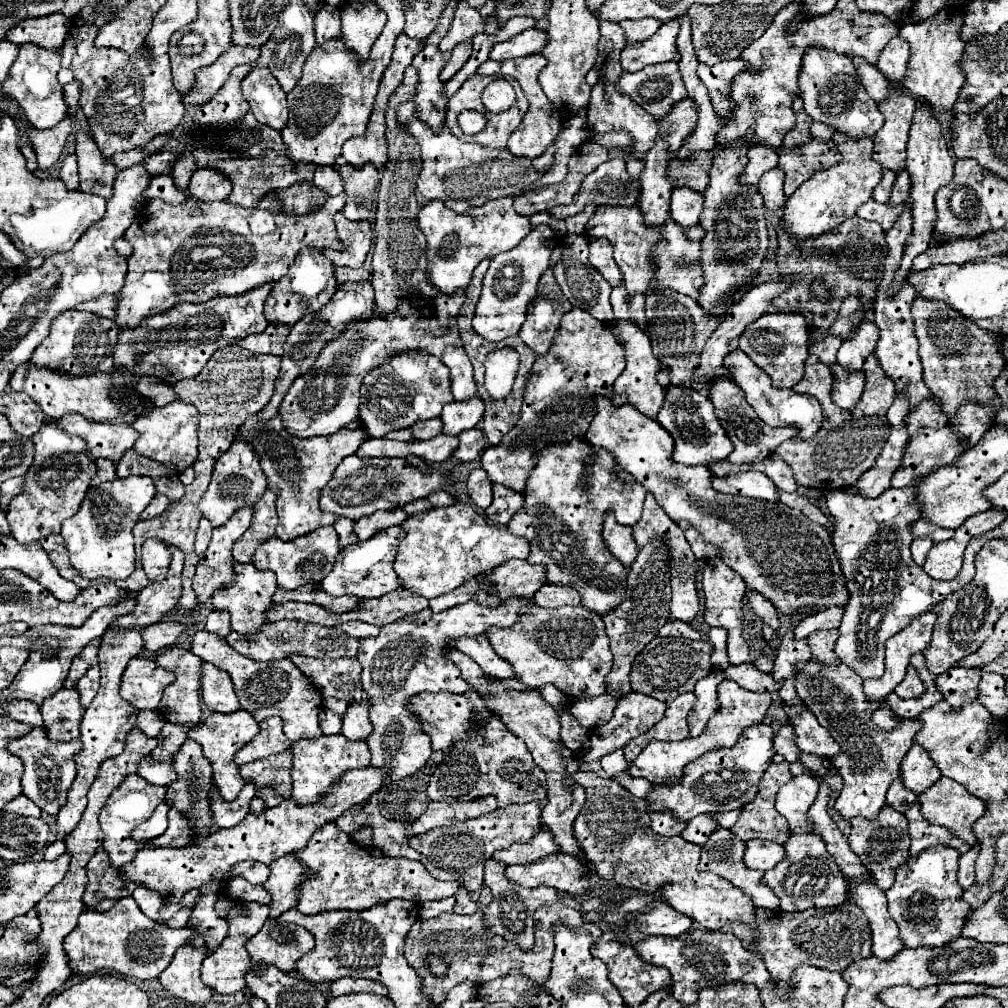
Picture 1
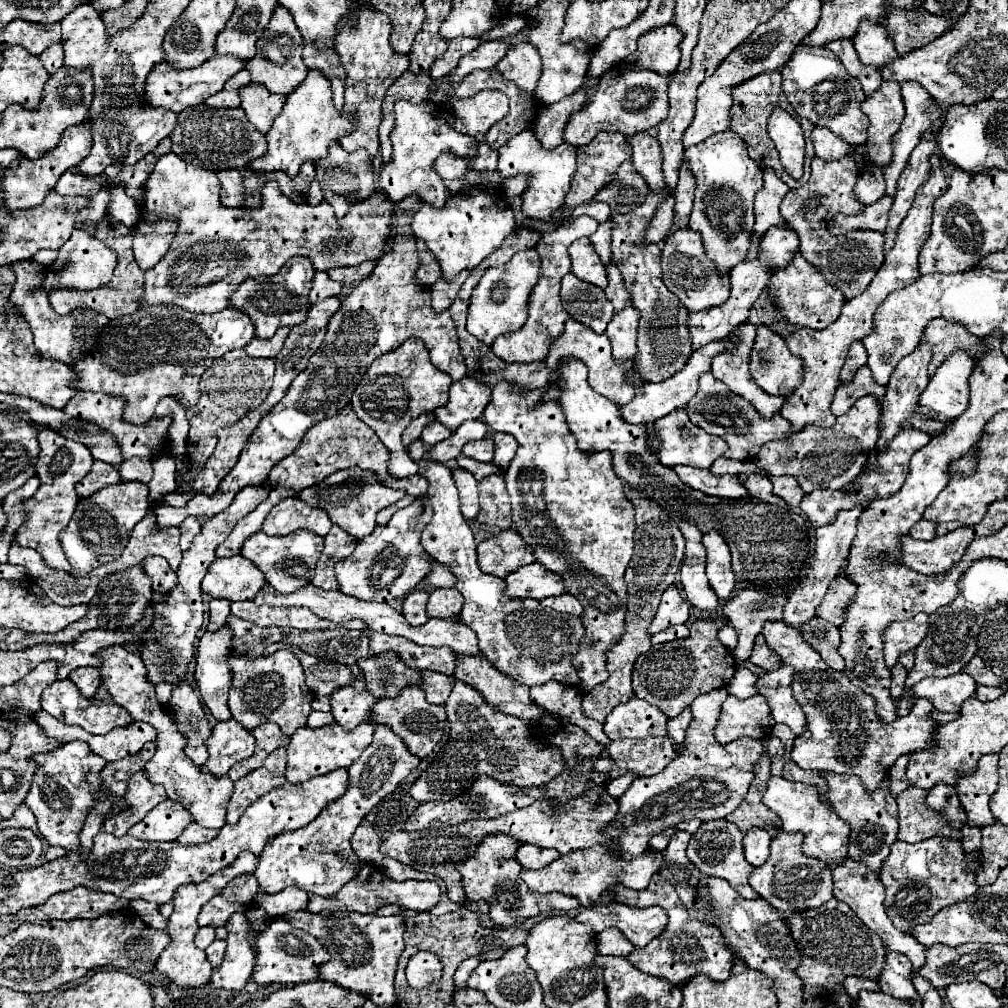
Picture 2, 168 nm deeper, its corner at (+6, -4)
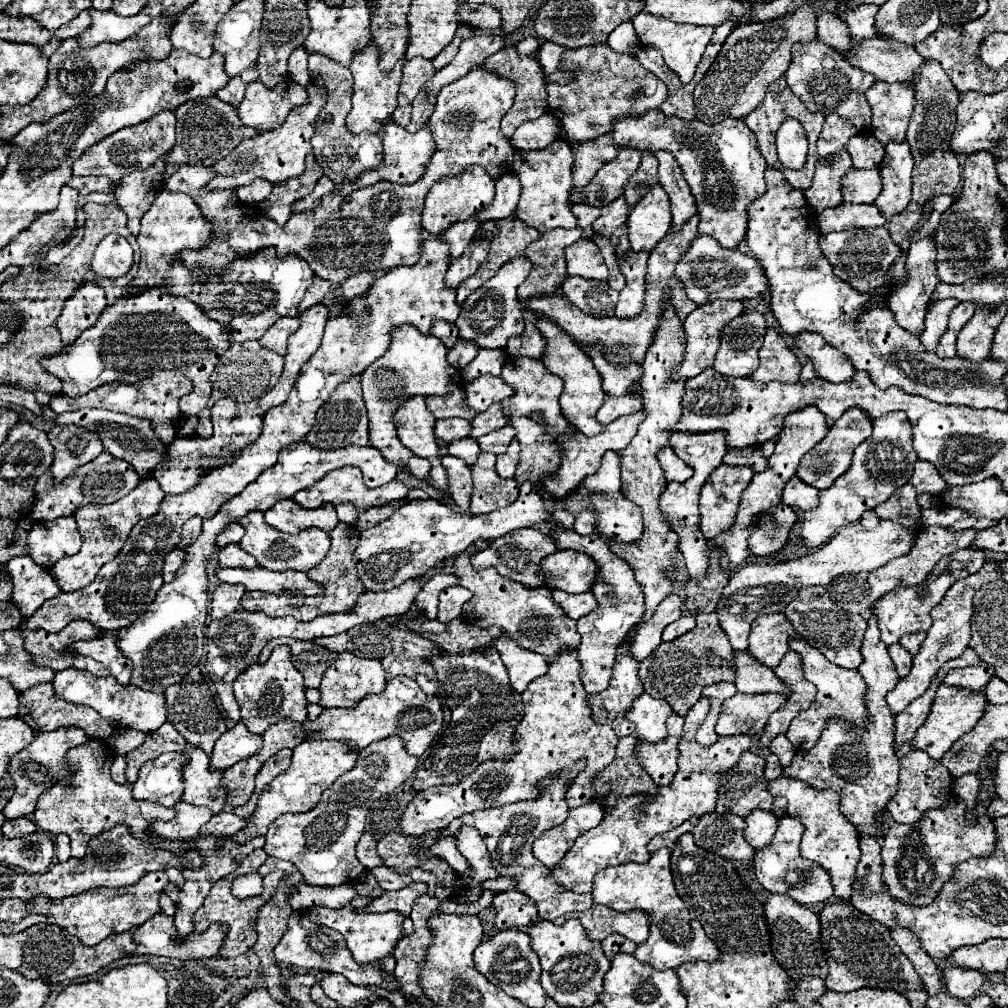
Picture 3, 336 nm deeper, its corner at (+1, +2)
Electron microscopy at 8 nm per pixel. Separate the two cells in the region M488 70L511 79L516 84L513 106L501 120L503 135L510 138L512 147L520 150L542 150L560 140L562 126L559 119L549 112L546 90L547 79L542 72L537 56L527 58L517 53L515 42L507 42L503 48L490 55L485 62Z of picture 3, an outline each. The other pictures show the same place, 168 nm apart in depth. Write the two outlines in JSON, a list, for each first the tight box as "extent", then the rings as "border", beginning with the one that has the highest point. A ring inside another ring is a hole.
[{"extent":[485,42,549,138],"border":[[[507,42],[503,48],[490,55],[485,62],[488,70],[511,79],[516,84],[516,97],[513,106],[501,120],[500,129],[503,135],[511,138],[519,125],[526,121],[533,121],[549,112],[548,96],[546,90],[547,79],[542,72],[537,56],[527,58],[517,53],[515,42]]]},{"extent":[510,112,562,150],"border":[[[551,112],[519,125],[510,138],[512,147],[520,150],[542,150],[560,140],[562,126]]]}]

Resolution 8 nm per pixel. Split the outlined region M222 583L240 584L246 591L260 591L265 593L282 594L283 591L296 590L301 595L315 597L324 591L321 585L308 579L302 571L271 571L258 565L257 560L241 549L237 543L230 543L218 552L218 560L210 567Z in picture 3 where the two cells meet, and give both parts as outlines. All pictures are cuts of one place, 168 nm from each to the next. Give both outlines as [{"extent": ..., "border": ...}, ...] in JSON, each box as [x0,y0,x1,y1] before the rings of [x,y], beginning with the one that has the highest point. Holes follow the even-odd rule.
[{"extent":[216,543,258,569],"border":[[[230,543],[219,550],[216,563],[223,567],[239,567],[240,569],[253,569],[258,565],[257,560],[243,551],[237,543]]]},{"extent":[210,563,324,597],"border":[[[213,563],[210,567],[222,583],[240,584],[246,591],[282,594],[283,591],[296,590],[301,595],[315,597],[324,591],[321,585],[308,579],[302,571],[271,571],[257,565],[253,569],[223,567]]]}]

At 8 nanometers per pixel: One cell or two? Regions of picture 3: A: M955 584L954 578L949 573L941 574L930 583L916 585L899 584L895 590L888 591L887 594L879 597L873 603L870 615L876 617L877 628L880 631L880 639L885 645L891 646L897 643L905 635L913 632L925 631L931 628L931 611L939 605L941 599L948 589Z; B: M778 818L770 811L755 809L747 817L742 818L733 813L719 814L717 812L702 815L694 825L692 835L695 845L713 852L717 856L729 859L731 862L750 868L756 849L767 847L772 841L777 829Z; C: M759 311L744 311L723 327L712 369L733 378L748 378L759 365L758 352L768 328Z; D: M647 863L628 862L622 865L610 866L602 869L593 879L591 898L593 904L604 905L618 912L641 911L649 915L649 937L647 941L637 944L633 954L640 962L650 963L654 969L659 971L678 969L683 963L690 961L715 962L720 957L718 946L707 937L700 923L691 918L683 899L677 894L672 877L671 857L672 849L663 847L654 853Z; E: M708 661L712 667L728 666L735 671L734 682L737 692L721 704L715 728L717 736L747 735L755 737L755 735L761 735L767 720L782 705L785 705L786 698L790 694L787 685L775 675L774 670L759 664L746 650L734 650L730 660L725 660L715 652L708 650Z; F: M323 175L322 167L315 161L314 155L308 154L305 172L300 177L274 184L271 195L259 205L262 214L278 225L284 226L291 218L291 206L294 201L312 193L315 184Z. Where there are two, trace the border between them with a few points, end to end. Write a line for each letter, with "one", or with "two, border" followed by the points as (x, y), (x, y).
A: one
B: two, border (744, 818), (743, 836), (755, 850)
C: one
D: one
E: two, border (737, 692), (754, 693), (770, 691), (782, 693), (786, 697)
F: one

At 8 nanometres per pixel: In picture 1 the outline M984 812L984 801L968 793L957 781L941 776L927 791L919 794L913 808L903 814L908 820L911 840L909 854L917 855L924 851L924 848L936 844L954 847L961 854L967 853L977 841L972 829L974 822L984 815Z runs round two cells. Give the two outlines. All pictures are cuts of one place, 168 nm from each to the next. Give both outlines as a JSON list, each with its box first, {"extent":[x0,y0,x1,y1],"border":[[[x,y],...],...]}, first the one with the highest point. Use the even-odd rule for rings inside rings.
[{"extent":[919,776,985,845],"border":[[[941,776],[927,791],[919,794],[921,810],[925,820],[933,825],[944,826],[951,829],[960,839],[970,845],[975,845],[977,839],[973,833],[973,825],[985,812],[985,803],[978,797],[974,797],[966,788],[949,777]]]},{"extent":[903,796,973,855],"border":[[[919,796],[915,800],[913,808],[908,809],[903,815],[908,820],[909,840],[911,840],[909,854],[911,855],[917,855],[924,851],[924,848],[936,844],[954,847],[961,854],[967,853],[973,847],[960,839],[951,829],[940,825],[933,825],[932,822],[925,820]]]}]

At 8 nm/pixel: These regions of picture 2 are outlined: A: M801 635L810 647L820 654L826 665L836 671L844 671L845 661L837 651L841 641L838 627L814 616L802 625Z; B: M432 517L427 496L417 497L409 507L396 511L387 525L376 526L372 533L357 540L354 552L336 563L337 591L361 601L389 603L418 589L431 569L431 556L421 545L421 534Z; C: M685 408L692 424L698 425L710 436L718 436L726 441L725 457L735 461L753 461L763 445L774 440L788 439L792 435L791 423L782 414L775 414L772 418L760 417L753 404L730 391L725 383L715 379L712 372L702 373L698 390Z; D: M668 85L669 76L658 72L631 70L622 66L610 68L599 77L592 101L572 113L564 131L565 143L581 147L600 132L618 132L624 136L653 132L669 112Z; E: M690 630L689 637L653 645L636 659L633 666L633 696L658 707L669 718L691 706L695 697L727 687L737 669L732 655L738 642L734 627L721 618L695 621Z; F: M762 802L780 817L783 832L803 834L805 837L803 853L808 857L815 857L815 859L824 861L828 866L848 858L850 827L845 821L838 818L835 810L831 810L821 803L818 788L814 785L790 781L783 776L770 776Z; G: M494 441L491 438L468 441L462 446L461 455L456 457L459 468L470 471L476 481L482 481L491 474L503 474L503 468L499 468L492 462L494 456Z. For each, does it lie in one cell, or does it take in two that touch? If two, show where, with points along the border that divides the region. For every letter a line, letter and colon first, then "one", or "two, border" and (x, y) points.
A: one
B: one
C: one
D: one
E: two, border (725, 622), (716, 631), (716, 636), (731, 654)
F: one
G: two, border (461, 455), (463, 454), (480, 461), (491, 462)

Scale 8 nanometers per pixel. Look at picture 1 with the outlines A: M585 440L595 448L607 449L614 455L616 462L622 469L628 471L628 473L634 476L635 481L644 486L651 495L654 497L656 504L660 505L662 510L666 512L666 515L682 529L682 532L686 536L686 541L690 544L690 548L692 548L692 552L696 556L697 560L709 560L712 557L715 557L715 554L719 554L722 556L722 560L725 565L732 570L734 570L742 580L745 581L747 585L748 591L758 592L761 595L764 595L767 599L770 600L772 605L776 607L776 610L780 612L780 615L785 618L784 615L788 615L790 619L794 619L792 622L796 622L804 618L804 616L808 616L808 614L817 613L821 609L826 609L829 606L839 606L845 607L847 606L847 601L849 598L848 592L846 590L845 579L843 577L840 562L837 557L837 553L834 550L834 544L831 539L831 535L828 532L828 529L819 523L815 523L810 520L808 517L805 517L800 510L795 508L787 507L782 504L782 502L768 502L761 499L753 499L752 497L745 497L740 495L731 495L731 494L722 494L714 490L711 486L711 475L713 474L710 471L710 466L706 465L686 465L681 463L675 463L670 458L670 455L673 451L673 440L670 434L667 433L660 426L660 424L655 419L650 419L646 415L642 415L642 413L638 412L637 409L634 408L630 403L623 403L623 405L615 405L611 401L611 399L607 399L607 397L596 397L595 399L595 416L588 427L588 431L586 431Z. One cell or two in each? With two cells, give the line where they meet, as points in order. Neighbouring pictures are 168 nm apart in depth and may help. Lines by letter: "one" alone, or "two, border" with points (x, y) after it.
A: one

